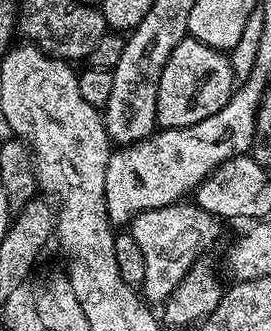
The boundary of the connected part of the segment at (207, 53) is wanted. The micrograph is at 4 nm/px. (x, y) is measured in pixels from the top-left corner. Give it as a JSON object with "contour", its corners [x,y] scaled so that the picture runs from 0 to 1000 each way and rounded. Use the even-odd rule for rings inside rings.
{"contour":[[[701,109],[675,115],[653,145],[638,145],[638,169],[609,193],[594,218],[594,242],[579,266],[579,369],[601,387],[653,387],[657,381],[708,381],[801,338],[852,299],[875,260],[867,224],[852,215],[852,178],[827,154],[790,151],[742,133]]]}

